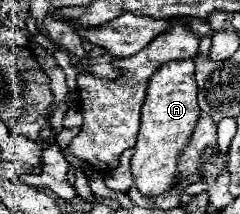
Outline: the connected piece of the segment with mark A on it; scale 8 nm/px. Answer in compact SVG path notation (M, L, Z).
M191 59L169 61L155 71L149 79L147 97L141 109L141 129L131 157L131 173L135 177L135 187L143 195L161 195L175 187L179 171L179 155L189 143L189 135L199 119L197 105L197 83L195 83L195 63Z

